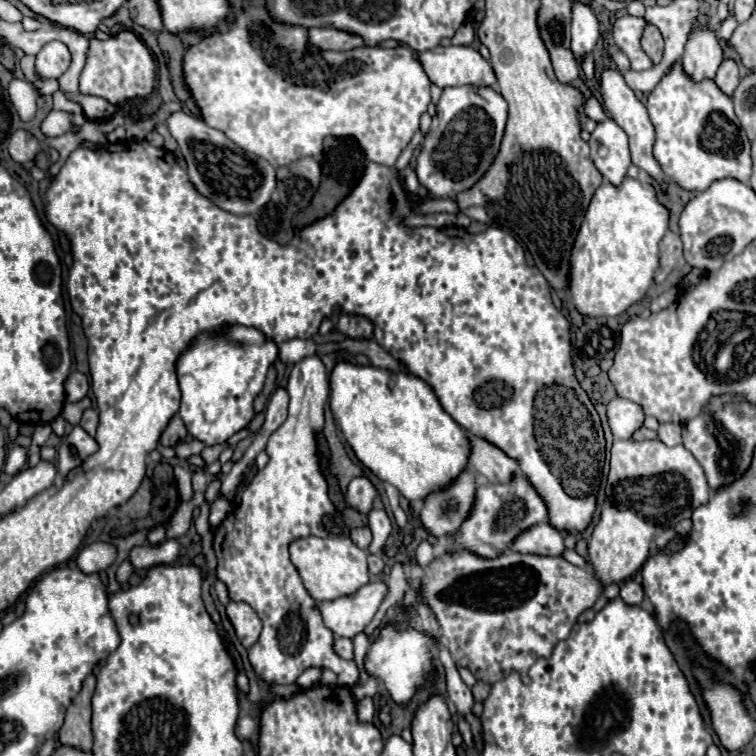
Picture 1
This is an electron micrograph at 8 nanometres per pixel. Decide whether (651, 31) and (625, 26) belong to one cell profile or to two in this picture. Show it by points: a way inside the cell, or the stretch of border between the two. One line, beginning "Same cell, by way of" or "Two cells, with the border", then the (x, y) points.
Two cells, with the border (647, 24), (641, 38), (641, 46), (644, 50), (644, 53), (646, 53), (646, 55), (650, 57), (654, 65)

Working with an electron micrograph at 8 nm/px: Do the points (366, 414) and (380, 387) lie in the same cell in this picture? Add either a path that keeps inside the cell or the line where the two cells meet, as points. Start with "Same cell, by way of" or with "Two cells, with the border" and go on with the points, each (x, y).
Same cell, by way of (377, 403)

